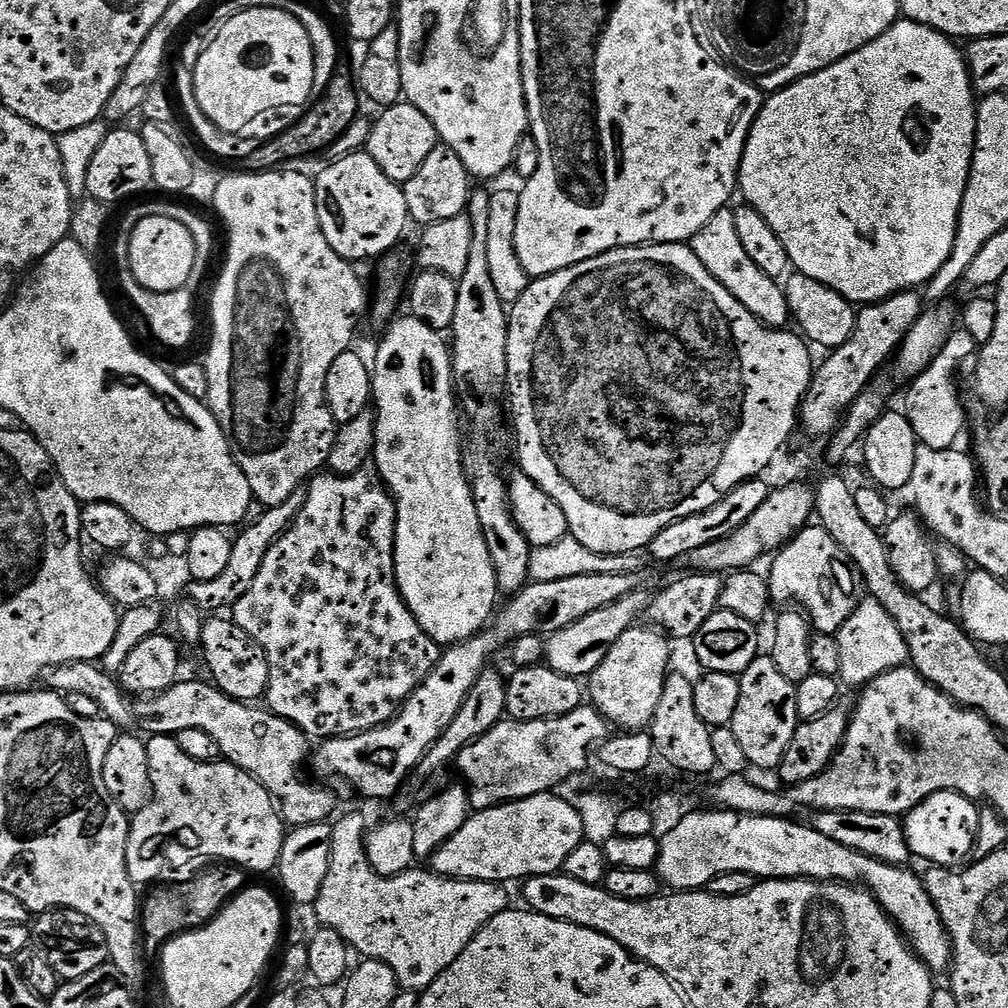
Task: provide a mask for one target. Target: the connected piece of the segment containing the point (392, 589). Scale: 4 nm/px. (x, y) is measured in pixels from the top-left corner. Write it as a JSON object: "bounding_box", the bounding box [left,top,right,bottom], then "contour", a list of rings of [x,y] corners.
{"bounding_box":[230,462,442,742],"contour":[[[372,462],[364,464],[360,470],[349,476],[317,474],[308,481],[304,492],[304,504],[298,510],[292,524],[267,550],[254,582],[246,594],[230,608],[230,616],[242,630],[246,630],[246,634],[250,634],[250,638],[254,638],[256,645],[266,654],[268,711],[289,720],[305,736],[317,736],[318,739],[324,740],[323,742],[331,742],[342,736],[362,734],[366,730],[374,730],[388,723],[400,711],[408,695],[432,673],[432,667],[440,661],[442,655],[441,645],[435,644],[424,633],[422,626],[418,626],[414,614],[402,598],[400,587],[396,584],[396,502],[385,481],[381,480],[375,463]]]}

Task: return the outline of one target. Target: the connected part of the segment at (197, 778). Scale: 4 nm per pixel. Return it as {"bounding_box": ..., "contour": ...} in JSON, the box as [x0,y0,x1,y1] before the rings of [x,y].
{"bounding_box":[126,736,286,885],"contour":[[[152,736],[147,746],[152,790],[146,807],[131,817],[126,846],[126,866],[133,884],[155,885],[167,872],[188,868],[195,860],[231,864],[248,874],[273,871],[279,865],[286,835],[284,817],[277,801],[253,776],[223,758],[194,762],[178,750],[175,736]]]}

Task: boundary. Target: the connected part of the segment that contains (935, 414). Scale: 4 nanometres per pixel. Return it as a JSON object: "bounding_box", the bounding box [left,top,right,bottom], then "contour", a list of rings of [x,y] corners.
{"bounding_box":[903,328,978,449],"contour":[[[963,328],[949,333],[946,346],[940,351],[926,371],[909,383],[906,402],[903,406],[905,416],[914,427],[917,441],[926,448],[948,449],[958,441],[957,438],[964,426],[964,414],[958,400],[958,392],[954,384],[956,370],[977,353],[978,346],[970,334]]]}

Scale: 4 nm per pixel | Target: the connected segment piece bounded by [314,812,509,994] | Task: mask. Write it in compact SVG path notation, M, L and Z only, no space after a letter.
M352 812L349 816L344 816L340 821L337 819L332 824L332 849L330 850L330 870L326 870L326 882L322 882L322 890L318 894L314 905L316 916L320 919L319 923L323 927L334 930L340 937L347 942L349 949L353 953L361 952L361 957L369 960L381 960L386 962L386 966L390 966L390 970L394 970L397 985L401 989L417 994L423 993L425 988L429 988L435 980L439 978L444 971L448 969L452 963L458 958L458 954L462 954L462 950L466 950L466 946L478 933L482 930L482 926L486 926L486 922L490 922L490 918L494 918L499 912L505 911L509 907L508 896L503 892L500 884L491 884L490 882L478 882L477 880L448 880L445 876L438 876L431 870L425 872L416 872L417 870L409 870L398 874L397 876L379 876L376 871L368 864L368 853L365 845L362 843L362 832L360 836L360 816L356 812Z

